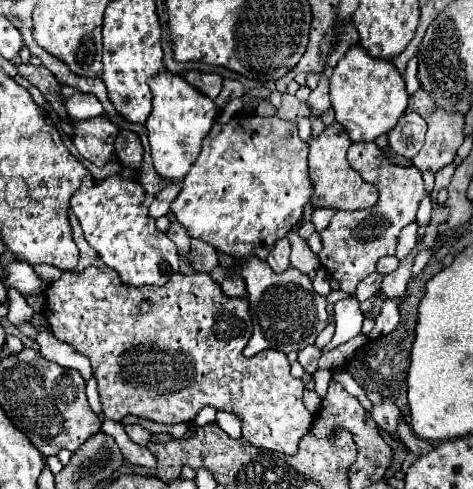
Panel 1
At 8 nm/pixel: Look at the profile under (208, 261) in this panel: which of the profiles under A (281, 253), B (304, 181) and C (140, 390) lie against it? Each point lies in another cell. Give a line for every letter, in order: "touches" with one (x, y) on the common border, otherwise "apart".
A: apart
B: touches (206, 242)
C: touches (202, 272)

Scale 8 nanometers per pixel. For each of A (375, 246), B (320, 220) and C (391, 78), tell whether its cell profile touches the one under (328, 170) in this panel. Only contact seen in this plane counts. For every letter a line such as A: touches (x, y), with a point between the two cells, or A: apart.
A: touches (363, 180)
B: touches (328, 206)
C: touches (345, 130)

